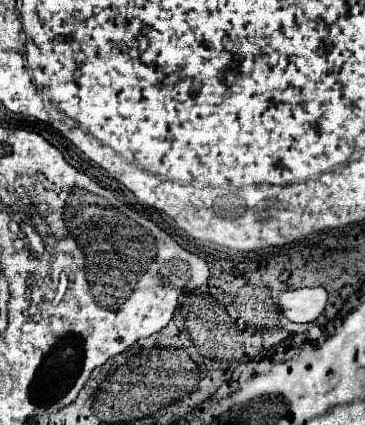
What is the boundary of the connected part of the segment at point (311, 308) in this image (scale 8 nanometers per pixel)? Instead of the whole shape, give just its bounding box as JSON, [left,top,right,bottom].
[277,287,327,323]

